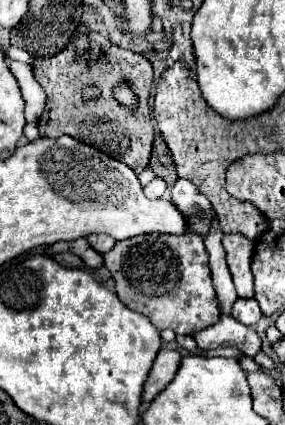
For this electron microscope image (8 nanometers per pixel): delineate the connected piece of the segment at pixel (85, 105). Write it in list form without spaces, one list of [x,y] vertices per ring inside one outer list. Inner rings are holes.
[[[78,24],[68,46],[50,58],[36,58],[32,64],[32,70],[34,70],[34,78],[40,82],[40,86],[48,96],[48,102],[46,102],[48,120],[38,126],[42,138],[58,138],[62,134],[68,134],[100,152],[106,152],[110,158],[116,158],[132,166],[136,174],[140,174],[148,166],[148,158],[154,142],[154,122],[152,122],[150,104],[148,104],[154,72],[146,56],[114,46],[102,34],[88,30],[84,24]],[[82,32],[88,36],[88,50],[82,56],[78,56],[76,38]],[[86,82],[92,82],[102,90],[102,96],[96,102],[82,100],[80,92]],[[120,82],[128,82],[130,88],[134,90],[138,100],[138,106],[134,110],[120,104],[114,98],[112,90]]]

